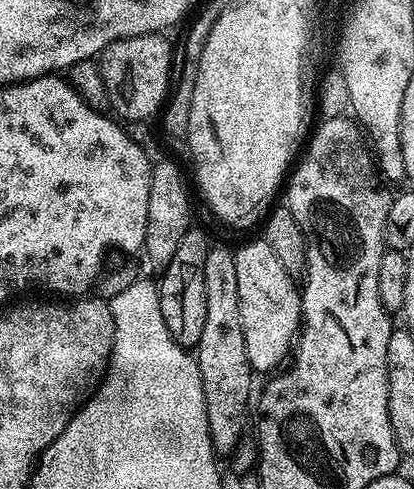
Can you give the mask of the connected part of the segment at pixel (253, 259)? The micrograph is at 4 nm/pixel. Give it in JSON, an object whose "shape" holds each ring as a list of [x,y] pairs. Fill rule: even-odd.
{"shape":[[[247,241],[240,249],[236,248],[234,254],[237,263],[237,303],[241,311],[245,351],[256,374],[270,374],[292,356],[293,346],[301,332],[301,289],[296,278],[291,277],[285,267],[281,267],[281,259],[277,259],[277,254],[267,241]],[[283,360],[285,361],[282,363]]]}

